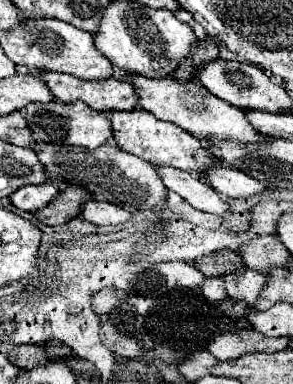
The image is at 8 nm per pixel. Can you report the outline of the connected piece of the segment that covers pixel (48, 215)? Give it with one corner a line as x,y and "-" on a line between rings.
65,187
59,193
61,193
61,197
57,197
57,201
53,201
53,205
47,205
45,209
39,209
37,213
33,213
37,217
37,221
41,221
43,225
67,223
69,219
73,219
81,213
81,203
85,199
89,199
87,191
79,189
79,187

